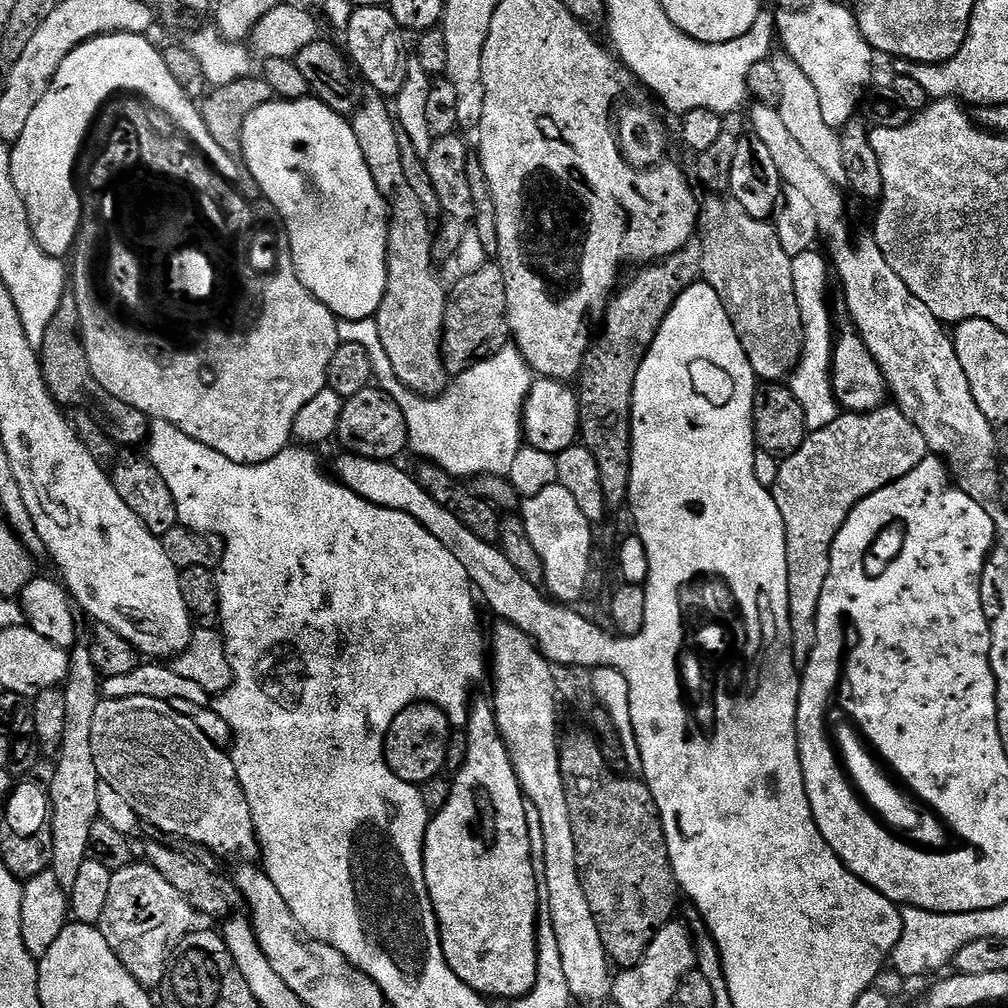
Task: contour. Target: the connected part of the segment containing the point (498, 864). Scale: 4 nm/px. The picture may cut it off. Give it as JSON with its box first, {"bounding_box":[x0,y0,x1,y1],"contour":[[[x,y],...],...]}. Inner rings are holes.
{"bounding_box":[424,707,542,1002],"contour":[[[473,707],[468,714],[468,749],[464,752],[464,765],[448,792],[448,801],[440,808],[440,813],[433,815],[428,822],[428,828],[424,832],[424,885],[428,891],[428,901],[432,903],[432,909],[436,915],[436,926],[440,929],[440,945],[444,951],[444,960],[450,966],[450,970],[468,988],[473,988],[481,998],[497,996],[500,1000],[513,1002],[520,996],[528,994],[538,976],[536,966],[536,911],[542,908],[542,888],[538,883],[538,868],[532,859],[531,840],[527,826],[526,797],[516,777],[516,771],[512,765],[512,759],[508,753],[508,747],[504,745],[504,739],[496,725],[496,713],[487,707]]]}

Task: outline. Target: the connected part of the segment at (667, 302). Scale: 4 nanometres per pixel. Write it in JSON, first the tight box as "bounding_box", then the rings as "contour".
{"bounding_box":[578,247,701,509],"contour":[[[687,247],[637,272],[640,273],[608,301],[602,327],[584,355],[584,366],[578,377],[578,436],[582,447],[590,450],[590,454],[594,454],[594,462],[598,462],[598,478],[602,480],[602,494],[609,509],[623,509],[628,498],[632,461],[632,395],[636,375],[676,299],[701,279],[700,254]]]}

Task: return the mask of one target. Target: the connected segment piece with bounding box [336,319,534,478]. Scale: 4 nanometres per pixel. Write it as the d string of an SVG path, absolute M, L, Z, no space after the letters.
M375 319L370 320L340 320L336 325L341 341L349 344L360 344L370 358L374 368L374 380L381 392L390 396L392 401L400 407L406 418L406 430L408 431L408 448L420 455L421 461L435 464L444 472L454 477L479 478L481 476L507 477L510 465L520 453L522 447L522 417L524 414L524 402L528 398L528 392L534 383L534 373L529 368L520 351L515 346L505 346L495 352L489 360L480 360L472 368L459 373L452 383L440 393L431 398L421 396L404 387L404 384L394 374L390 362L386 358L386 350L382 350L382 342L376 335L378 326Z

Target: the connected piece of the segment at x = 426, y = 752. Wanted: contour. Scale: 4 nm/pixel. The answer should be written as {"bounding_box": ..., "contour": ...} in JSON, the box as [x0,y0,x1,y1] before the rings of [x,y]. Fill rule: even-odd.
{"bounding_box":[384,704,450,786],"contour":[[[412,704],[393,718],[389,732],[384,735],[384,760],[388,768],[404,783],[424,786],[444,768],[448,756],[448,728],[450,721],[433,704]]]}

